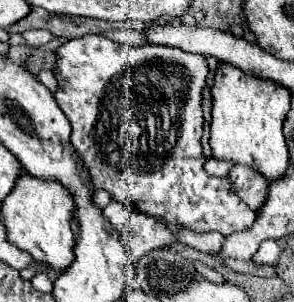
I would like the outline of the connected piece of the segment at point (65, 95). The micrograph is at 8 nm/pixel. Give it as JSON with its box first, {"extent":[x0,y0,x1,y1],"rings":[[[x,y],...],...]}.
{"extent":[54,34,256,234],"rings":[[[88,34],[58,48],[58,90],[54,98],[70,120],[70,144],[90,172],[94,190],[106,190],[114,200],[164,222],[172,230],[186,226],[198,234],[214,230],[220,234],[234,234],[250,228],[256,214],[236,196],[226,176],[214,178],[204,170],[206,158],[200,138],[204,126],[202,88],[206,86],[206,76],[208,64],[202,62],[200,54],[154,44],[124,46],[100,34]]]}

